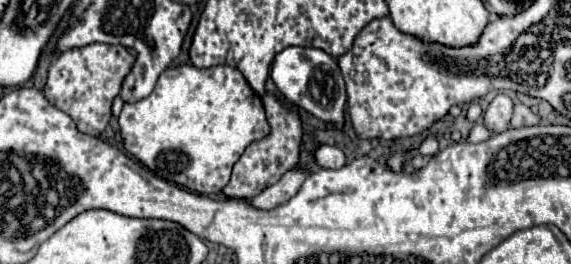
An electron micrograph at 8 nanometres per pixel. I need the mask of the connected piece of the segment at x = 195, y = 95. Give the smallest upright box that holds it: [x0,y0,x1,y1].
[119,64,269,194]

